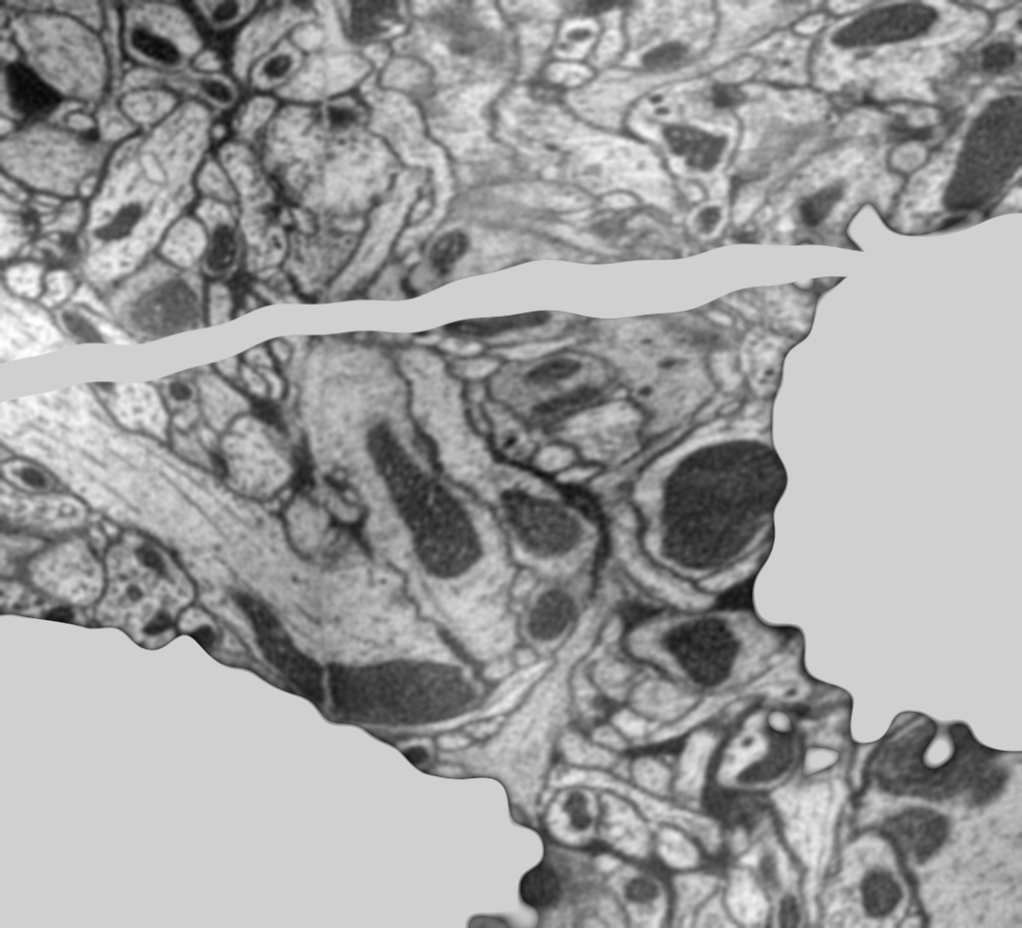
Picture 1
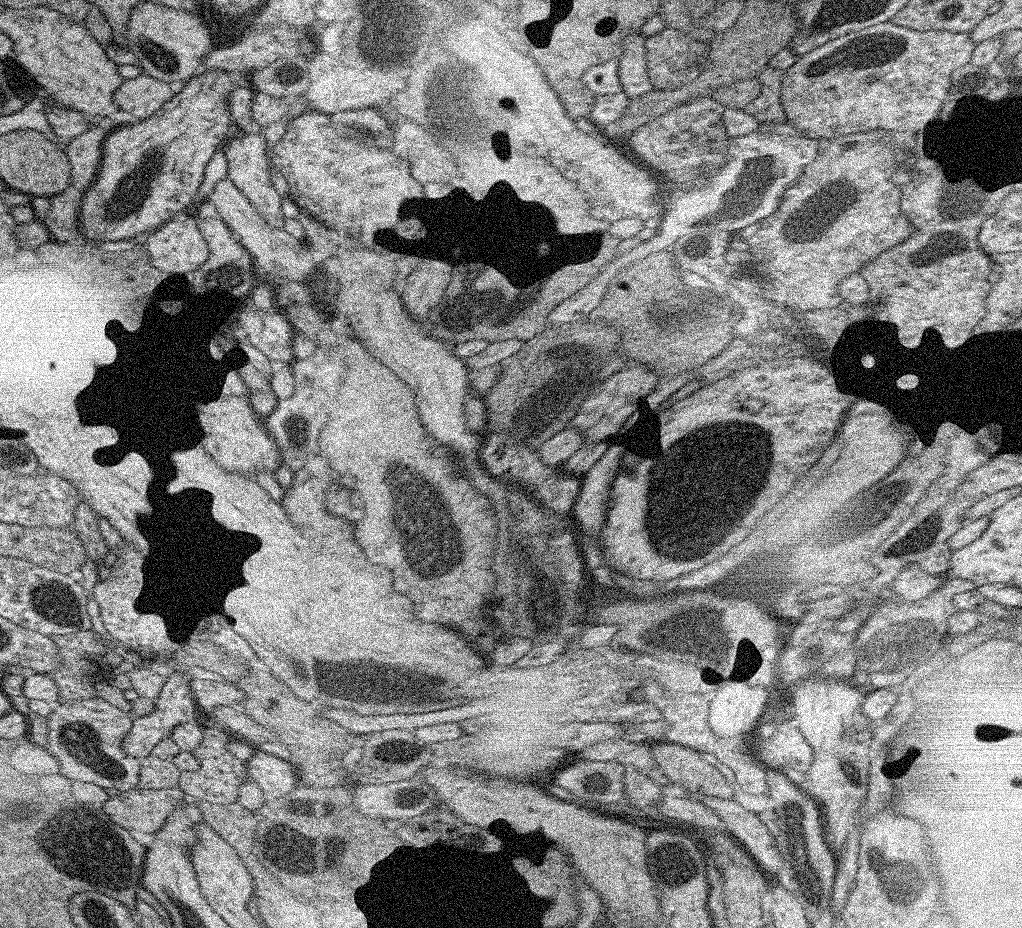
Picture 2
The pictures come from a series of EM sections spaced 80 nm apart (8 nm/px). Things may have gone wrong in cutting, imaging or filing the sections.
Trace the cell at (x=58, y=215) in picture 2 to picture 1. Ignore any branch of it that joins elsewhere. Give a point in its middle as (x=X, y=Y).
(x=68, y=220)

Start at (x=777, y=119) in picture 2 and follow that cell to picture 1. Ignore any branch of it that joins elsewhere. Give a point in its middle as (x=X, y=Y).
(x=788, y=55)

